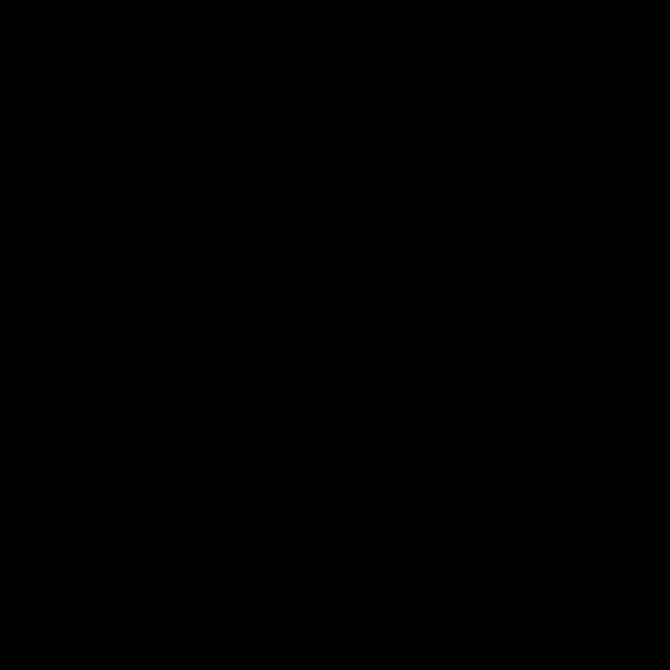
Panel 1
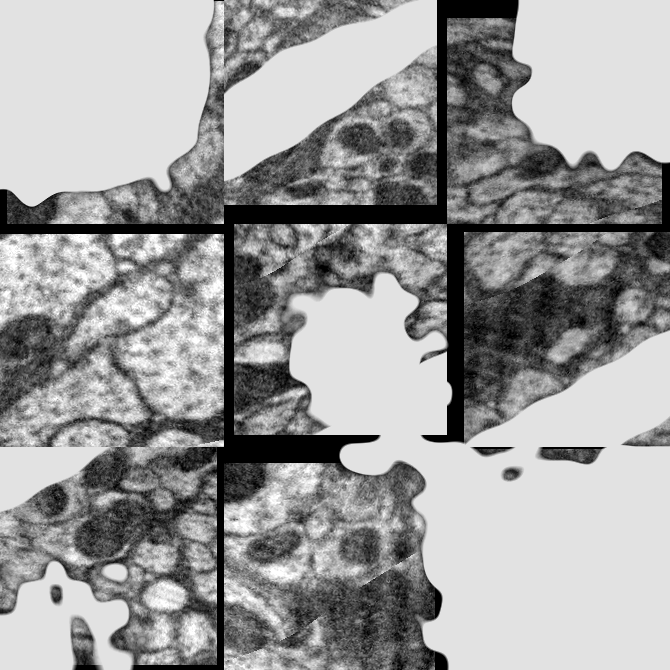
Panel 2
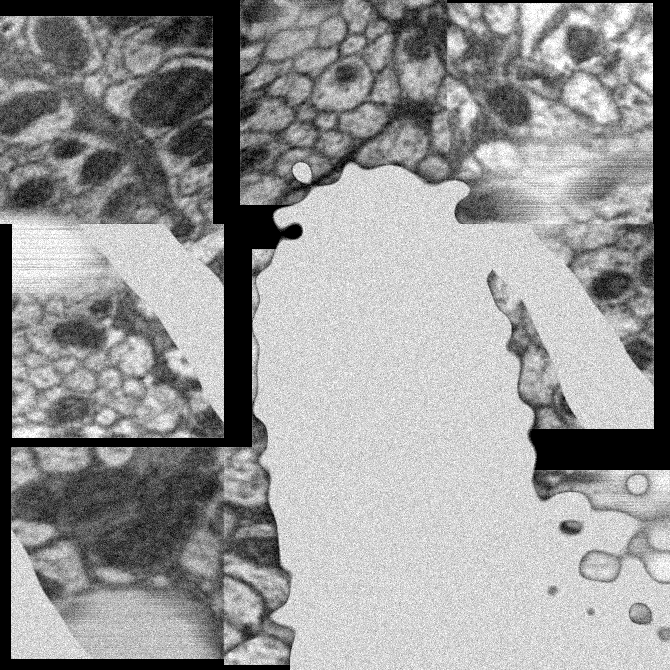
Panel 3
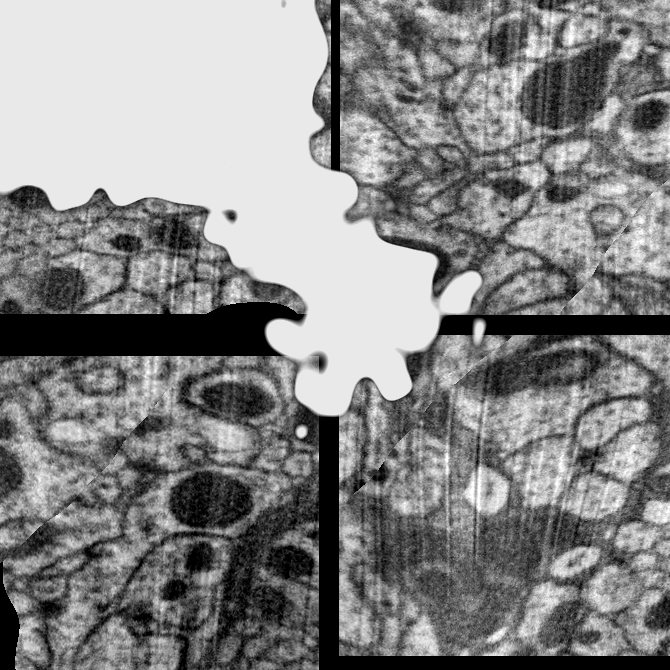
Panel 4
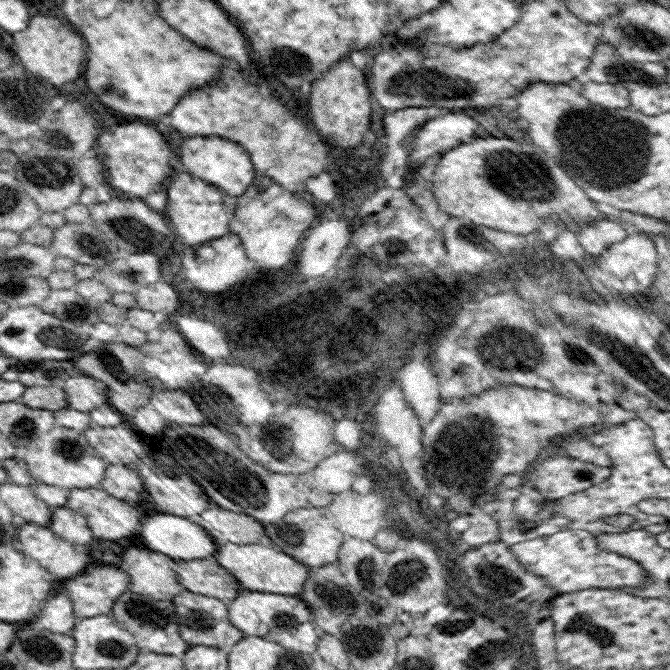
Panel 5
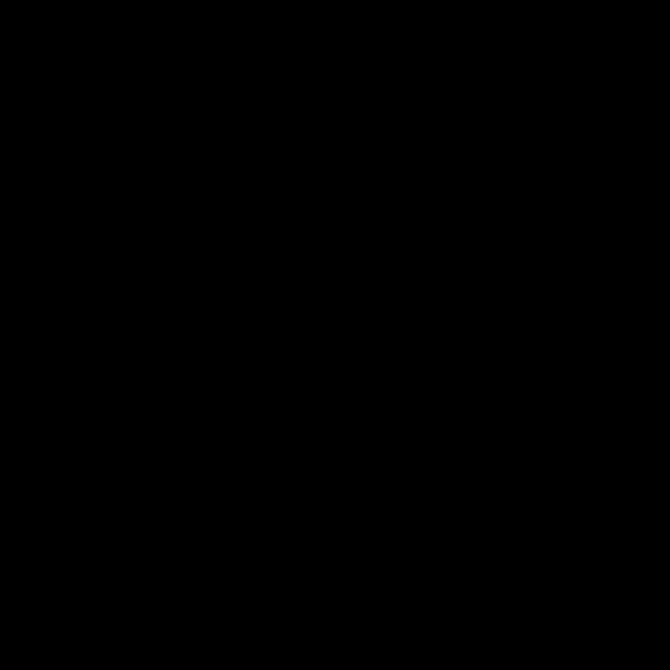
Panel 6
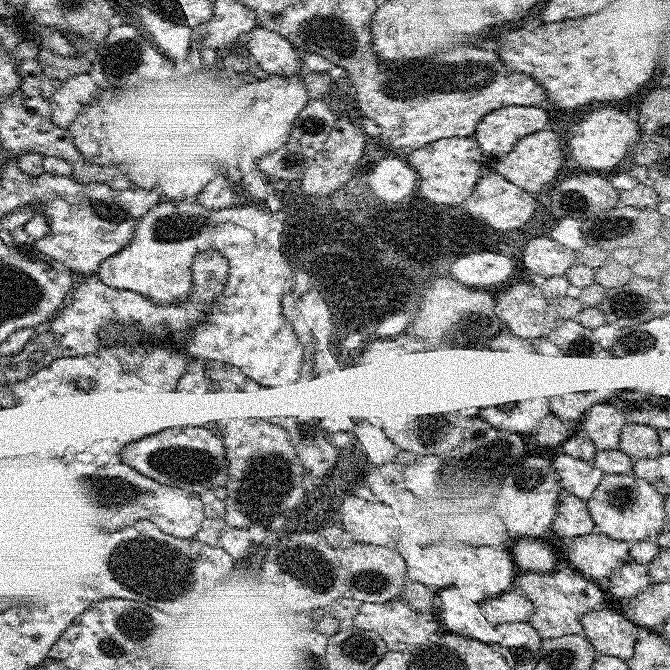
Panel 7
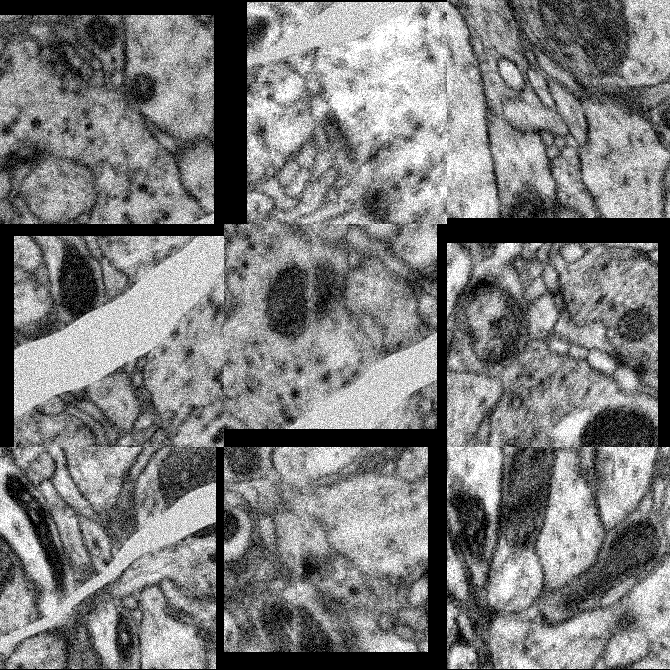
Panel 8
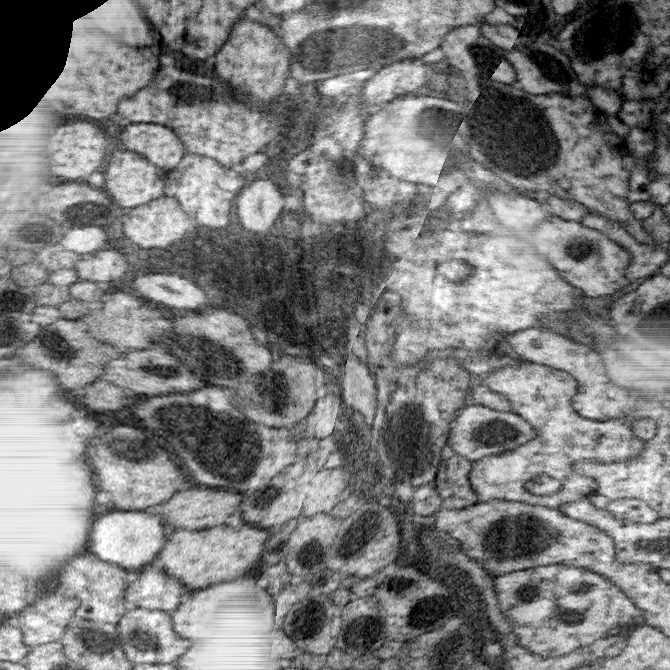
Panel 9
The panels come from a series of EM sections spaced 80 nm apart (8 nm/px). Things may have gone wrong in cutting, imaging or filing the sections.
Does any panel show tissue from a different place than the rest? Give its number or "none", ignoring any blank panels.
8

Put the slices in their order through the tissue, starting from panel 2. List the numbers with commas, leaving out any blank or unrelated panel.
2, 5, 9, 4, 7, 3

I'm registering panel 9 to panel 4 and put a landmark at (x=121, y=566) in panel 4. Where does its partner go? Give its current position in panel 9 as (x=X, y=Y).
(x=629, y=583)

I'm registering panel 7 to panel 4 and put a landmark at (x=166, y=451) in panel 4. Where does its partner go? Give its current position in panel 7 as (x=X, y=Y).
(x=112, y=514)

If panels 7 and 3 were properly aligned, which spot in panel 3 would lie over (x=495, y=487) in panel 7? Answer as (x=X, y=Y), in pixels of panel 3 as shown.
(x=440, y=54)

